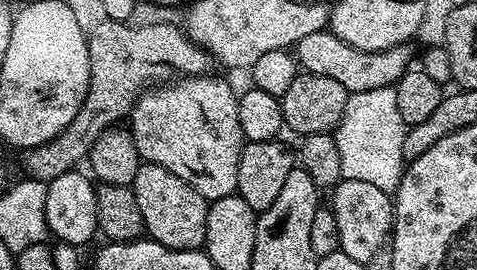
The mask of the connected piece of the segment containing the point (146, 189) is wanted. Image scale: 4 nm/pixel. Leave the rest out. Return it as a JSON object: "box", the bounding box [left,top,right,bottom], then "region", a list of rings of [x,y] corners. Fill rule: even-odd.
{"box":[133,162,210,251],"region":[[[143,162],[139,166],[133,184],[136,193],[136,205],[144,216],[146,235],[168,249],[196,251],[205,248],[206,230],[208,229],[208,209],[210,203],[188,185],[180,181],[176,173],[168,173],[164,165]]]}

